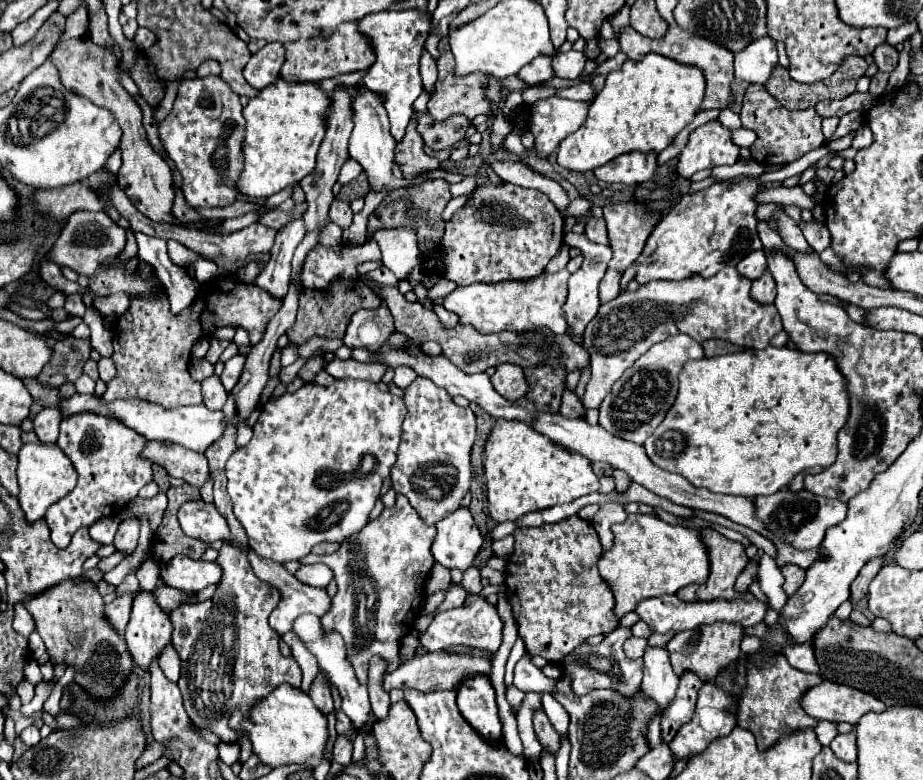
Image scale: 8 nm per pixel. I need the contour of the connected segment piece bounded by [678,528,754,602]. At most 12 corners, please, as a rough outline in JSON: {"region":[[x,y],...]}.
{"region":[[704,528],[712,572],[678,590],[684,602],[754,600],[734,584],[750,558],[744,546]]}

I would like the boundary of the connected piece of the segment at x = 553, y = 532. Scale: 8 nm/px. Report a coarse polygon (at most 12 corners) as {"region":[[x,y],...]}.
{"region":[[588,520],[516,528],[506,596],[530,654],[616,628]]}

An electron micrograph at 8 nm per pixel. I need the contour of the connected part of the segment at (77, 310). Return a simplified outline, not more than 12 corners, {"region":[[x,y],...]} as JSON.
{"region":[[70,294],[64,308],[72,316],[84,316],[86,304],[80,294]]}

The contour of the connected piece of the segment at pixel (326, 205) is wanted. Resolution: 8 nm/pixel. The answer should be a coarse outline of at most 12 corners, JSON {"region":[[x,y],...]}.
{"region":[[334,88],[316,168],[300,180],[306,232],[324,230],[348,160],[350,94]]}

